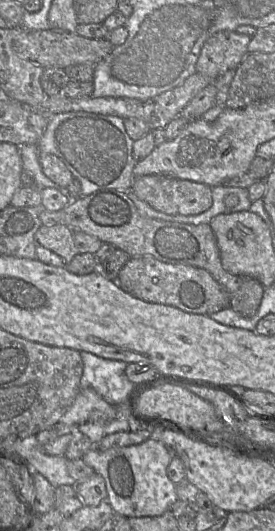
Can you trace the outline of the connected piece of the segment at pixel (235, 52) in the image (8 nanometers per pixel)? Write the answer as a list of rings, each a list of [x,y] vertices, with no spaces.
[[[235,31],[217,32],[204,43],[196,72],[216,80],[228,70],[236,70],[248,54],[250,40],[250,36]]]

